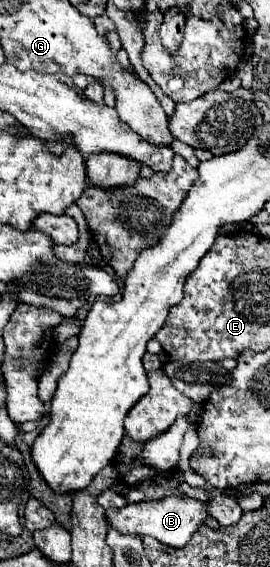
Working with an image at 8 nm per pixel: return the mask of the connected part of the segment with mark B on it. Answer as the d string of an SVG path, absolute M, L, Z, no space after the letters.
M165 496L163 500L143 500L137 504L127 504L123 508L107 510L109 524L121 534L137 534L137 536L153 536L163 544L173 548L183 548L191 536L209 520L207 502L195 500L191 496Z

